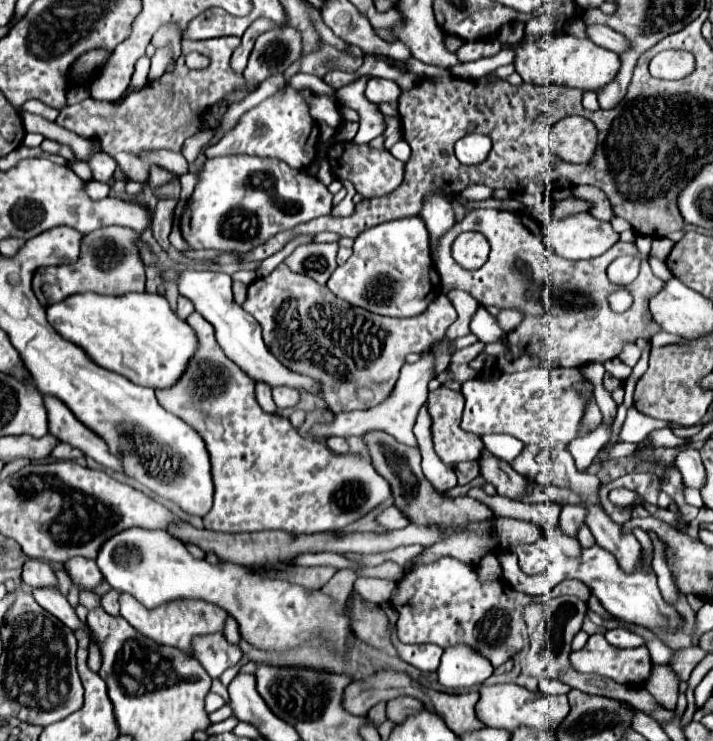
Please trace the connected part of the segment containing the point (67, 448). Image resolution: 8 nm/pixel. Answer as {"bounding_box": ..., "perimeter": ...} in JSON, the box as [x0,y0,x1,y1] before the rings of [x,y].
{"bounding_box":[50,443,82,459],"perimeter":[[[58,443],[52,453],[50,453],[54,459],[78,459],[82,457],[82,451],[80,449],[74,449],[72,445],[66,445],[66,443]]]}

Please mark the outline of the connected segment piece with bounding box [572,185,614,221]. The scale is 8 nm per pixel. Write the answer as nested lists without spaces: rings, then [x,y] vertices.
[[[580,185],[580,187],[572,187],[572,193],[574,193],[574,197],[582,197],[584,201],[592,203],[592,209],[590,209],[592,217],[596,217],[600,221],[610,221],[614,217],[612,209],[610,209],[610,201],[600,189],[590,187],[590,185]]]

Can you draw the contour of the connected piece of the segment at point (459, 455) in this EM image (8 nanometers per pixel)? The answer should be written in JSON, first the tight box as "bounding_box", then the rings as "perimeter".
{"bounding_box":[426,386,482,467],"perimeter":[[[440,386],[428,393],[426,407],[428,407],[428,413],[432,417],[434,451],[442,459],[442,463],[446,467],[454,467],[454,465],[464,463],[464,461],[476,461],[482,453],[482,439],[478,439],[478,435],[474,435],[474,433],[466,433],[460,429],[460,417],[462,417],[462,409],[464,409],[462,393],[456,393],[445,386]]]}

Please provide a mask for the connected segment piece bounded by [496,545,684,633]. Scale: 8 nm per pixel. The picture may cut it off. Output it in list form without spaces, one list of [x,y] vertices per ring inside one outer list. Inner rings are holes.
[[[594,545],[590,549],[582,549],[582,555],[578,559],[570,559],[570,557],[562,555],[554,563],[550,563],[550,567],[540,575],[522,573],[522,569],[518,565],[518,559],[514,555],[510,555],[508,551],[500,551],[500,553],[496,553],[496,557],[500,561],[504,581],[508,585],[514,585],[516,591],[522,591],[522,593],[528,593],[528,595],[548,595],[552,591],[552,587],[558,585],[560,581],[564,581],[568,577],[570,579],[580,579],[594,591],[594,595],[600,599],[600,603],[606,607],[606,611],[612,613],[618,619],[632,621],[632,623],[642,625],[642,627],[646,627],[654,633],[678,631],[684,625],[684,619],[680,617],[680,613],[672,605],[664,603],[664,599],[660,595],[660,589],[656,585],[656,575],[654,575],[652,569],[648,569],[648,567],[644,567],[644,563],[640,563],[638,569],[632,575],[626,575],[618,567],[616,559],[598,545]]]

